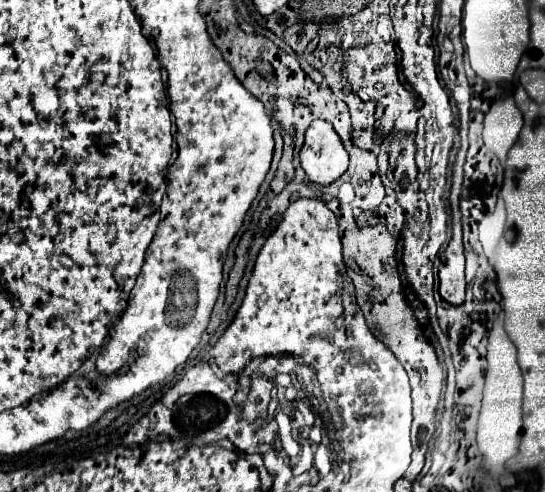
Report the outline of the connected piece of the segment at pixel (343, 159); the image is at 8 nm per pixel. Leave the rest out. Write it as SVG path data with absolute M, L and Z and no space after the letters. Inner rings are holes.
M312 125L300 149L300 165L308 179L318 185L334 183L348 169L348 153L334 127Z

